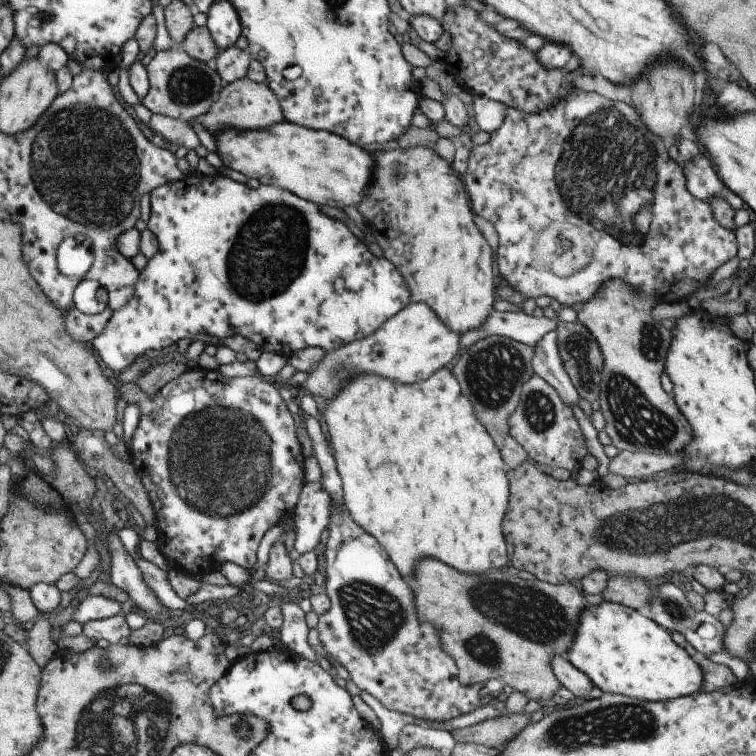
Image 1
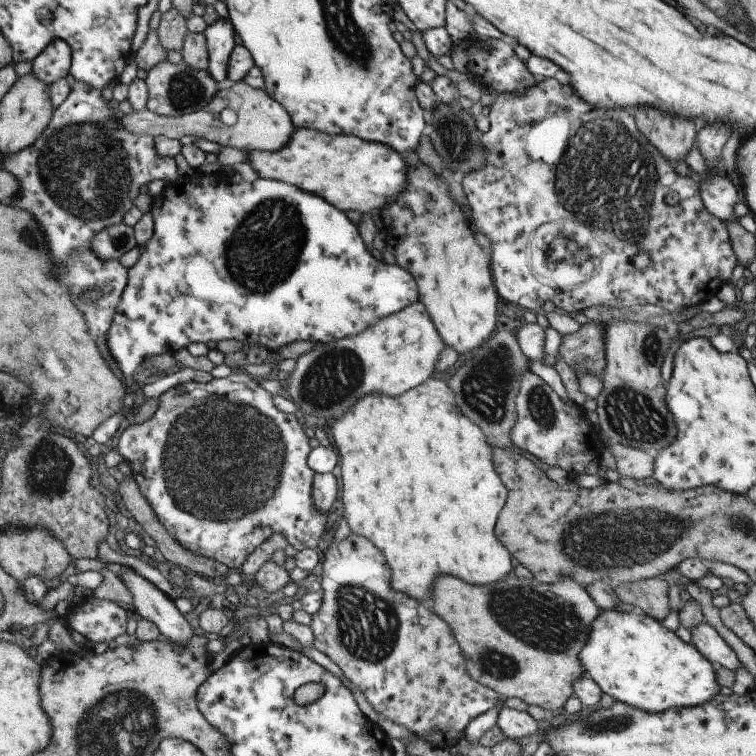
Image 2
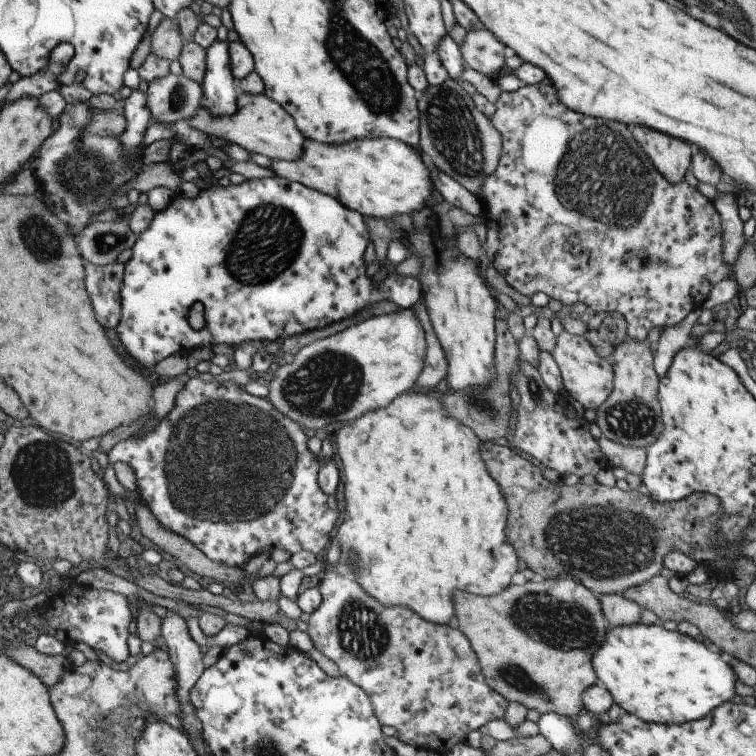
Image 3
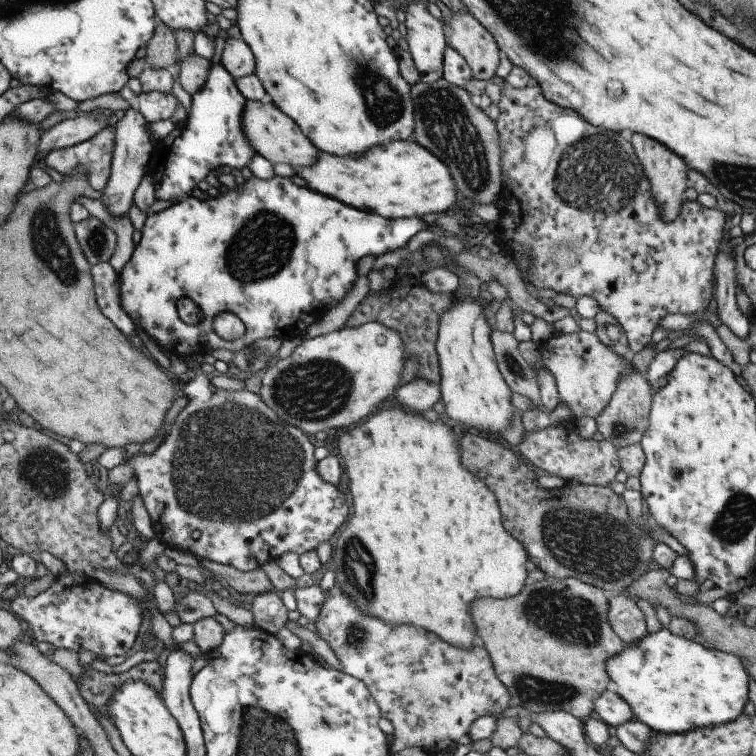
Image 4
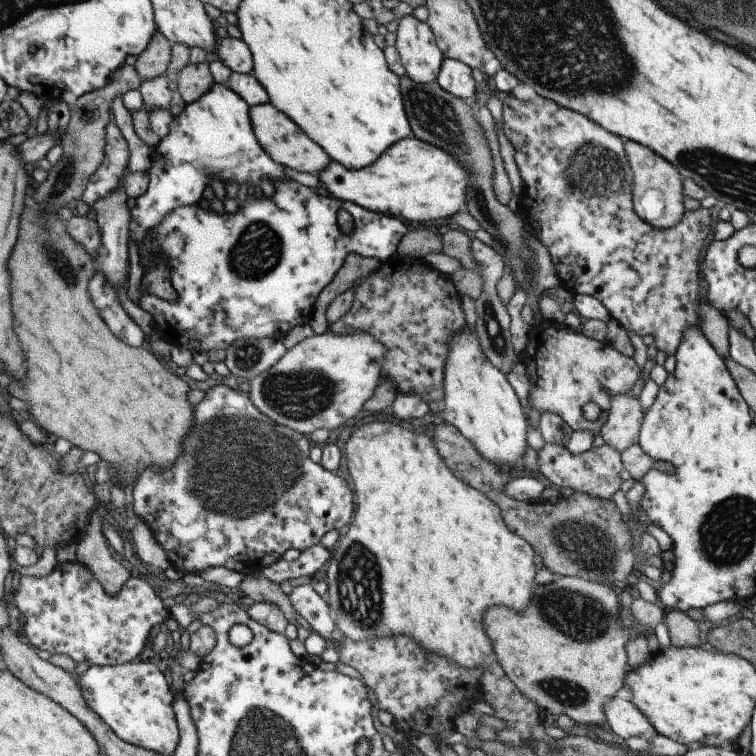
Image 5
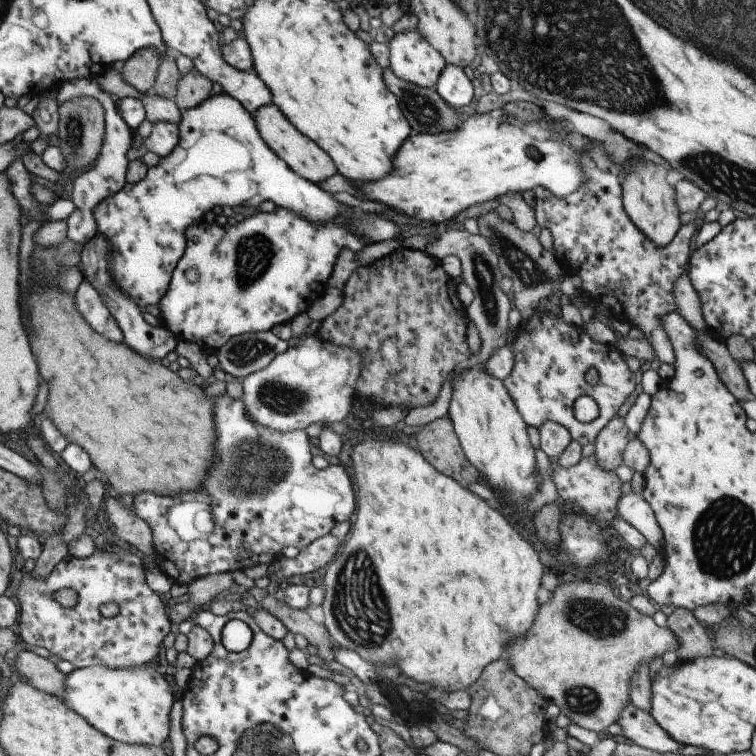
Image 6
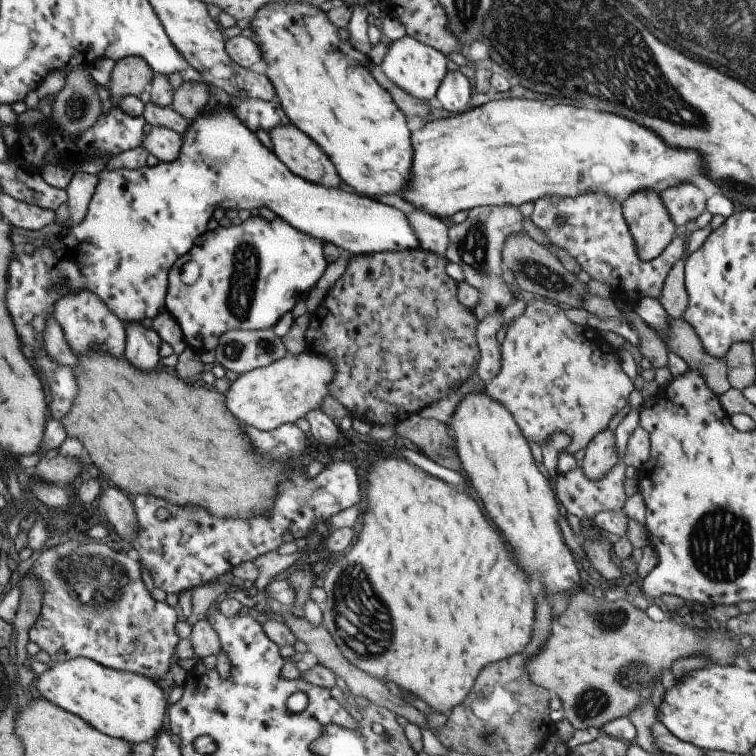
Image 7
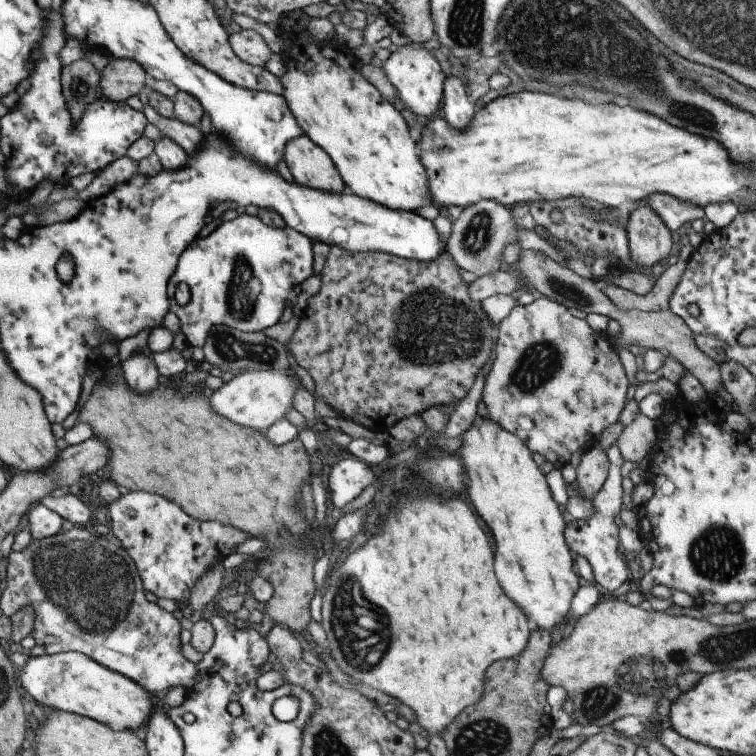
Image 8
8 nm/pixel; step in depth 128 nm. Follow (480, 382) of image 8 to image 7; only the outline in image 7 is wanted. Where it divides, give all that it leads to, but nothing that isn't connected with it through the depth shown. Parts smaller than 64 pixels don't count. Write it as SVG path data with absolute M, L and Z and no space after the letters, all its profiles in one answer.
M503 310L495 311L482 319L476 330L481 356L475 373L484 383L493 380L501 368L501 345L496 341L496 333L502 328L502 324Z

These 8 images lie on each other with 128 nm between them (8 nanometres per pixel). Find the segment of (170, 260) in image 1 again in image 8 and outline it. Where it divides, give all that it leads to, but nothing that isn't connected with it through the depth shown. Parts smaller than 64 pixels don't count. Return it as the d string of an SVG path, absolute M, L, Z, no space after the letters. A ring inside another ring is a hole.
M240 214L236 216L234 220L230 222L223 222L221 226L218 226L209 236L206 238L199 237L197 240L194 240L194 243L180 256L180 262L178 262L178 268L174 272L174 275L170 278L168 282L168 299L170 304L170 311L176 314L180 319L181 323L181 332L184 333L187 337L188 344L201 344L203 337L208 334L212 327L218 325L225 325L229 328L237 329L238 331L244 333L254 333L259 331L264 331L266 328L275 325L280 322L280 315L286 306L290 305L288 294L290 290L295 285L301 285L304 283L311 275L313 275L313 263L314 263L314 254L312 249L312 241L310 241L305 235L302 235L300 232L294 231L292 228L273 228L269 225L264 224L262 220L259 220L259 216L249 216L248 214ZM179 284L187 284L190 287L191 300L186 304L186 306L180 306L177 304L175 298L176 288Z

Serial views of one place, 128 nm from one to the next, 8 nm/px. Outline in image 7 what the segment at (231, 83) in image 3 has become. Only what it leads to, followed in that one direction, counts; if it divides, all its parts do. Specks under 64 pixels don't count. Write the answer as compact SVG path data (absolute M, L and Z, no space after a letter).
M217 106L212 112L204 112L196 121L190 122L186 133L182 135L183 144L181 152L178 158L172 163L159 162L157 166L153 168L143 167L138 169L104 169L98 176L98 185L95 189L94 195L92 196L91 202L87 207L86 217L83 218L79 224L66 229L63 236L59 236L55 243L46 248L36 248L30 254L12 254L12 260L8 264L8 290L6 290L6 308L10 312L10 318L14 320L14 326L16 326L16 332L18 332L18 340L20 340L20 348L22 352L26 352L26 356L30 356L30 364L32 368L38 372L38 376L42 374L42 380L48 384L50 388L50 394L52 394L52 400L50 400L50 416L60 420L62 416L66 416L66 412L70 412L72 408L72 398L76 398L76 378L72 374L72 368L64 368L60 364L56 364L50 354L46 352L44 348L44 330L46 330L46 322L48 318L54 314L54 302L58 302L62 296L74 292L76 288L86 288L88 292L94 292L109 310L112 310L122 322L138 322L142 323L144 318L154 319L158 316L158 312L165 309L165 299L167 296L167 289L169 286L168 270L172 268L172 264L181 258L194 244L194 240L206 232L206 222L209 222L210 218L213 218L213 212L218 207L224 208L226 211L230 208L235 208L238 211L246 209L248 211L266 208L269 209L274 215L284 220L287 224L290 224L292 228L301 231L302 233L308 234L313 238L319 239L322 243L334 244L341 252L348 252L350 255L374 255L375 253L384 252L405 252L407 249L421 249L419 239L417 238L414 228L408 221L407 214L400 212L392 206L386 206L382 202L371 199L370 197L364 197L363 195L346 192L342 188L327 188L318 184L310 183L308 180L302 179L301 177L295 176L274 154L274 152L267 149L258 140L256 134L251 132L231 111L224 109L222 106Z

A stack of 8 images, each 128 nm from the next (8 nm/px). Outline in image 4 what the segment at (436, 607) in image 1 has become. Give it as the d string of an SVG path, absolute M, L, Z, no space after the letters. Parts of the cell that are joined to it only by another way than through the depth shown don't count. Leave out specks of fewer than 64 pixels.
M544 577L540 582L524 586L516 596L506 600L482 598L472 606L474 626L478 642L488 652L498 680L507 688L509 695L518 696L517 706L530 712L564 711L577 719L585 720L594 712L594 698L612 688L605 662L620 654L622 640L614 632L607 619L609 593L597 586L580 582L578 578L560 580Z

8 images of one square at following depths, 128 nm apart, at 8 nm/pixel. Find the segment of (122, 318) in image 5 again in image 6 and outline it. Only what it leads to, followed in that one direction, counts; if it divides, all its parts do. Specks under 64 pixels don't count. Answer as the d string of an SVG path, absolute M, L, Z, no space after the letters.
M84 280L80 286L78 286L78 292L74 296L74 302L76 302L76 308L78 312L84 316L84 320L102 336L106 336L108 340L114 340L114 342L122 342L124 336L122 336L122 330L118 328L116 320L112 318L112 314L108 312L108 308L104 306L102 298L98 296L96 288Z

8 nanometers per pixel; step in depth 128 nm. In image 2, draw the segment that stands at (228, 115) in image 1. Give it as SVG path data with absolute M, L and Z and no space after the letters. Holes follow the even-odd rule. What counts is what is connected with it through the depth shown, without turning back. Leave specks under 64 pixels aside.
M243 80L232 84L226 90L218 91L213 100L199 112L180 117L166 117L144 109L134 111L132 114L125 113L118 122L122 129L134 135L164 136L178 141L183 136L190 135L224 147L234 147L249 152L278 152L278 148L284 149L296 130L288 112L273 100L270 94L264 89L251 88ZM226 108L232 109L238 115L234 126L225 126L220 120L221 112Z

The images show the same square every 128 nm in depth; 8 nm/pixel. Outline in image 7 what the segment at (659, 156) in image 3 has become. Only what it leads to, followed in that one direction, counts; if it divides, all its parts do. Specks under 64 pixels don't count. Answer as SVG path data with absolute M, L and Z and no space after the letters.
M647 189L646 191L632 194L632 196L621 203L624 221L634 240L638 257L642 261L654 260L654 258L660 256L676 237L675 232L677 228L670 219L659 194L653 189Z

